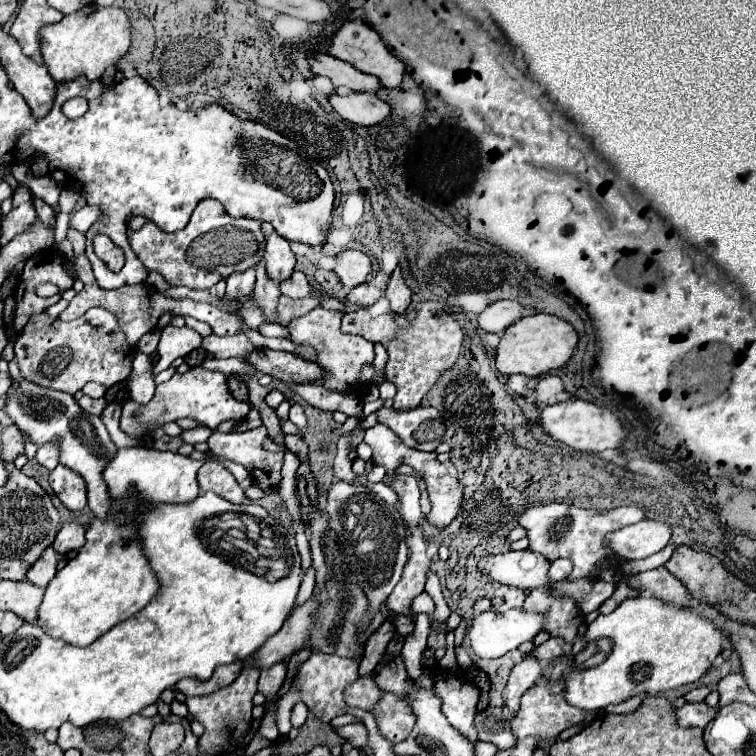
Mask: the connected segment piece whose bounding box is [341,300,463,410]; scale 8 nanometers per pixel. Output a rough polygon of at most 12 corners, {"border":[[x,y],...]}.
{"border":[[347,312],[341,332],[383,344],[395,410],[413,410],[463,348],[453,314]]}

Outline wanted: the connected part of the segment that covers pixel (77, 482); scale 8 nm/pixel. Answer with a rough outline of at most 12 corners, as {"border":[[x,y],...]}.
{"border":[[59,464],[49,484],[69,510],[87,504],[85,480]]}

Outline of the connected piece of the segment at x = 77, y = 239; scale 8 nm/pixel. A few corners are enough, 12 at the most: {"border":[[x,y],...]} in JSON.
{"border":[[67,230],[75,254],[85,252],[85,234]]}

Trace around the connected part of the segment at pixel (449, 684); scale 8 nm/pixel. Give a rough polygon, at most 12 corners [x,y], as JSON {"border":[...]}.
{"border":[[437,674],[441,712],[475,742],[479,688],[457,674]]}

